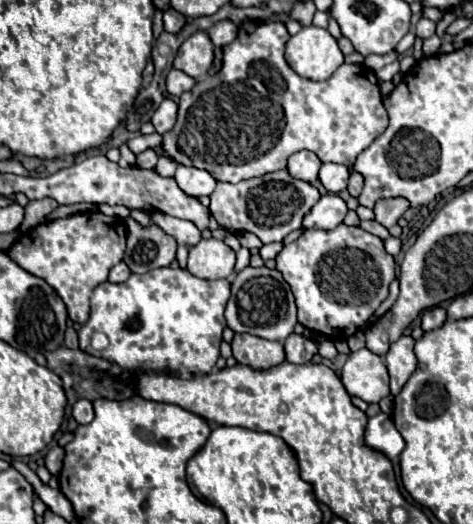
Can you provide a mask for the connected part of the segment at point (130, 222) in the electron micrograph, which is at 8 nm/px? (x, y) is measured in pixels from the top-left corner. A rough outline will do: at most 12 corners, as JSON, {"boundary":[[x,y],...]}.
{"boundary":[[126,218],[124,262],[136,274],[170,266],[176,240]]}

